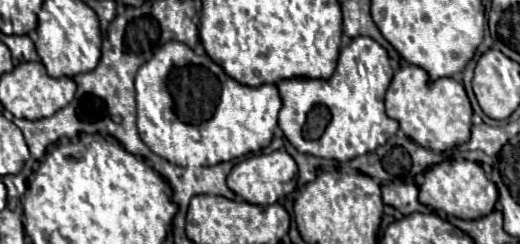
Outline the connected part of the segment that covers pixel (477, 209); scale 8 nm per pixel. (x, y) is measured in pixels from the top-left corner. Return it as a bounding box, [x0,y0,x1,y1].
[419,160,497,220]

